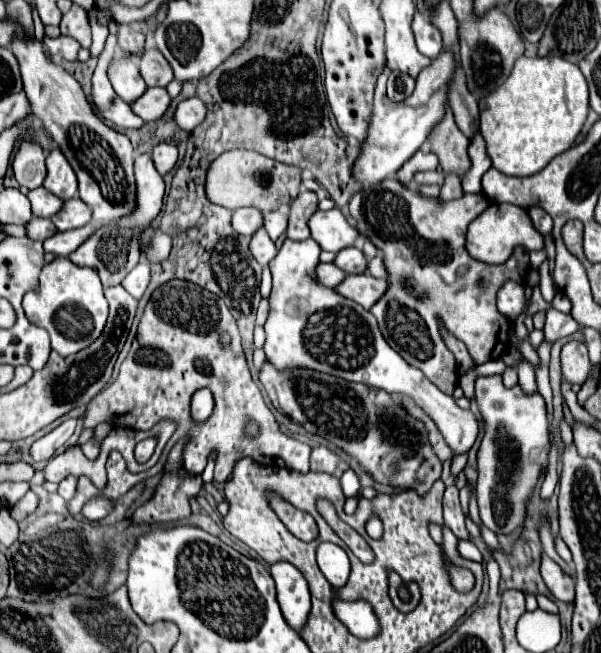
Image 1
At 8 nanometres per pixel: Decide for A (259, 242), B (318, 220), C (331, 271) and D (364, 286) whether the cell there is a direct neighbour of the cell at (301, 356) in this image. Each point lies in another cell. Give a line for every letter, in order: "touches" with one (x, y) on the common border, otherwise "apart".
A: touches (273, 257)
B: touches (317, 242)
C: touches (319, 281)
D: touches (351, 299)

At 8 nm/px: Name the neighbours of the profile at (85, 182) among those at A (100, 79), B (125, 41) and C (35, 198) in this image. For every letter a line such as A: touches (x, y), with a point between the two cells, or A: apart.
A: touches (100, 116)
B: apart
C: apart

